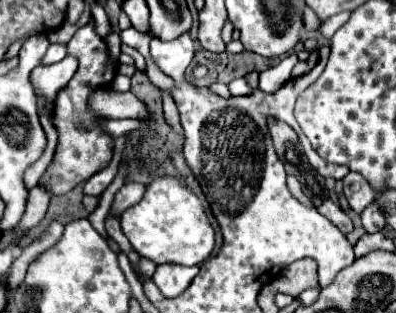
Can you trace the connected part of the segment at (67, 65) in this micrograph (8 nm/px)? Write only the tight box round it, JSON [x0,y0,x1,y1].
[29,57,77,117]

